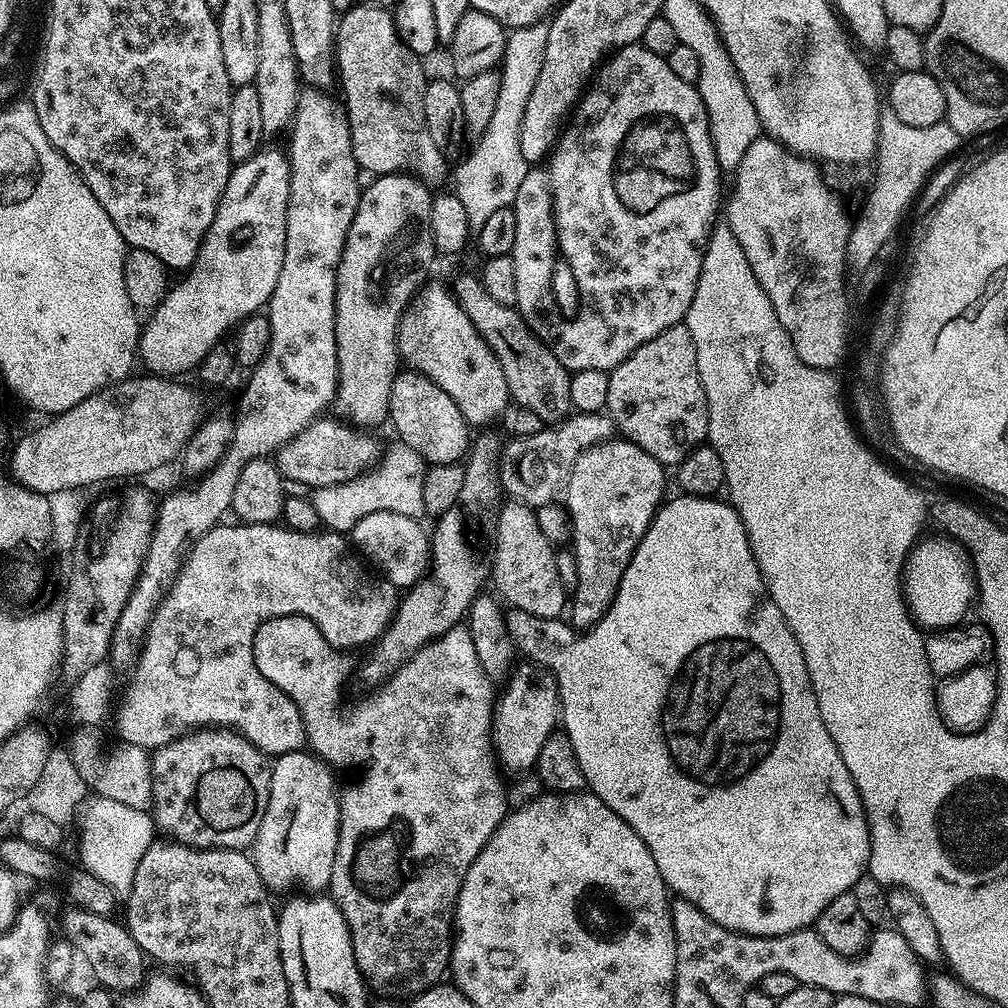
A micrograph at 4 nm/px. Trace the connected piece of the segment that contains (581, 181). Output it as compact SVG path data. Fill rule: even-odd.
M639 42L627 44L605 59L594 83L585 91L561 131L550 156L551 164L548 184L536 170L528 171L514 203L517 230L510 255L518 281L516 308L528 323L530 331L550 349L554 358L558 358L569 373L578 370L609 373L630 358L638 346L650 342L650 338L662 334L662 330L681 323L688 315L690 302L694 302L694 290L698 290L698 274L702 274L702 258L708 236L718 220L716 203L720 200L722 175L708 133L708 115L699 88L676 77L665 57L646 50ZM646 114L662 114L660 120L668 120L664 134L668 136L666 158L660 158L656 166L658 170L664 170L656 172L656 188L664 190L666 184L666 192L646 194L644 204L634 204L634 214L628 214L622 206L614 206L610 164L628 126ZM553 234L560 245L568 242L570 256L576 254L572 248L578 250L580 244L582 248L588 248L590 252L586 252L586 256L592 256L598 262L596 272L526 272L530 248L540 244L541 235L551 239Z

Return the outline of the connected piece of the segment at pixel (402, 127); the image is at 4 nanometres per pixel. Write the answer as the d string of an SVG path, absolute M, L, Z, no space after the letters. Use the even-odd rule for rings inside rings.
M360 4L339 17L336 26L336 70L338 88L344 91L344 108L354 158L365 173L376 176L411 174L429 186L435 186L444 176L445 153L434 146L430 130L426 130L426 110L422 110L422 94L426 83L421 57L416 56L398 38L396 22L391 11L376 4Z

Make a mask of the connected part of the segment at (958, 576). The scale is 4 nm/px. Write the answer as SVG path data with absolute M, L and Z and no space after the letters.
M944 540L926 542L916 548L908 562L908 596L916 610L916 616L926 624L950 624L964 610L970 596L970 568L966 564L966 556L960 552L956 560L964 560L964 564L952 564L952 544Z

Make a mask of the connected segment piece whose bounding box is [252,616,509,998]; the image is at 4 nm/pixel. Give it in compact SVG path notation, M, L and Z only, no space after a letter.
M283 616L282 618L270 618L266 622L262 622L262 626L258 626L258 630L254 634L254 646L252 647L252 653L254 654L254 666L258 666L258 670L262 670L262 678L270 678L270 682L274 682L274 686L278 686L278 690L285 692L289 698L292 699L298 706L298 710L302 714L302 722L304 723L304 734L307 743L310 745L311 751L315 755L319 756L321 760L325 760L326 763L333 769L342 771L348 775L349 784L343 785L342 791L339 793L340 797L340 829L338 830L338 850L334 854L334 870L332 871L332 883L330 885L331 899L336 901L336 905L340 907L340 913L346 918L348 923L348 929L350 930L350 938L352 939L352 945L354 946L354 958L356 959L356 965L360 971L361 976L365 977L367 983L371 985L373 989L377 988L380 992L385 992L388 996L404 996L403 998L411 998L419 993L426 991L427 988L437 987L441 983L440 975L449 971L452 963L452 945L454 943L454 913L456 911L456 900L459 897L462 890L462 884L464 882L464 875L470 870L472 863L478 858L480 851L484 849L489 838L494 834L494 830L499 824L504 821L506 813L509 811L508 797L506 795L506 784L500 781L500 776L496 773L498 769L498 761L496 753L492 746L492 709L494 707L494 692L492 696L492 688L494 688L494 682L486 674L486 670L482 670L482 662L478 662L478 654L474 651L474 638L470 638L470 630L466 626L457 626L451 628L446 634L442 634L437 640L431 640L425 648L420 648L419 651L412 656L411 660L403 665L389 679L383 687L373 694L369 700L364 701L358 705L353 712L348 712L345 716L339 716L336 710L336 704L340 700L340 687L344 684L344 679L348 676L348 660L341 651L335 650L329 646L326 642L326 638L322 634L322 630L318 630L318 626L314 626L314 622L310 622L310 618L305 616Z

